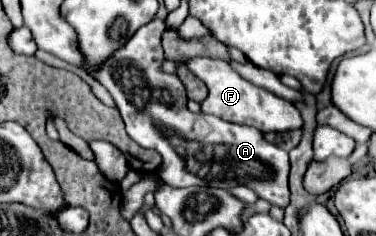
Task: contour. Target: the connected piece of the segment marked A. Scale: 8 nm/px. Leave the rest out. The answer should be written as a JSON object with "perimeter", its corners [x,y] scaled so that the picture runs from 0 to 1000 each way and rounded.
{"perimeter":[[[410,76],[367,119],[287,254],[245,288],[239,322],[298,398],[335,525],[335,568],[378,627],[415,636],[431,661],[420,737],[447,788],[564,788],[606,805],[638,780],[644,737],[644,780],[665,788],[697,847],[761,881],[771,856],[766,644],[713,610],[691,551],[670,551],[670,534],[628,534],[574,492],[511,483],[495,458],[495,373],[479,331],[431,297],[436,212],[426,161],[436,127],[436,85]]]}

